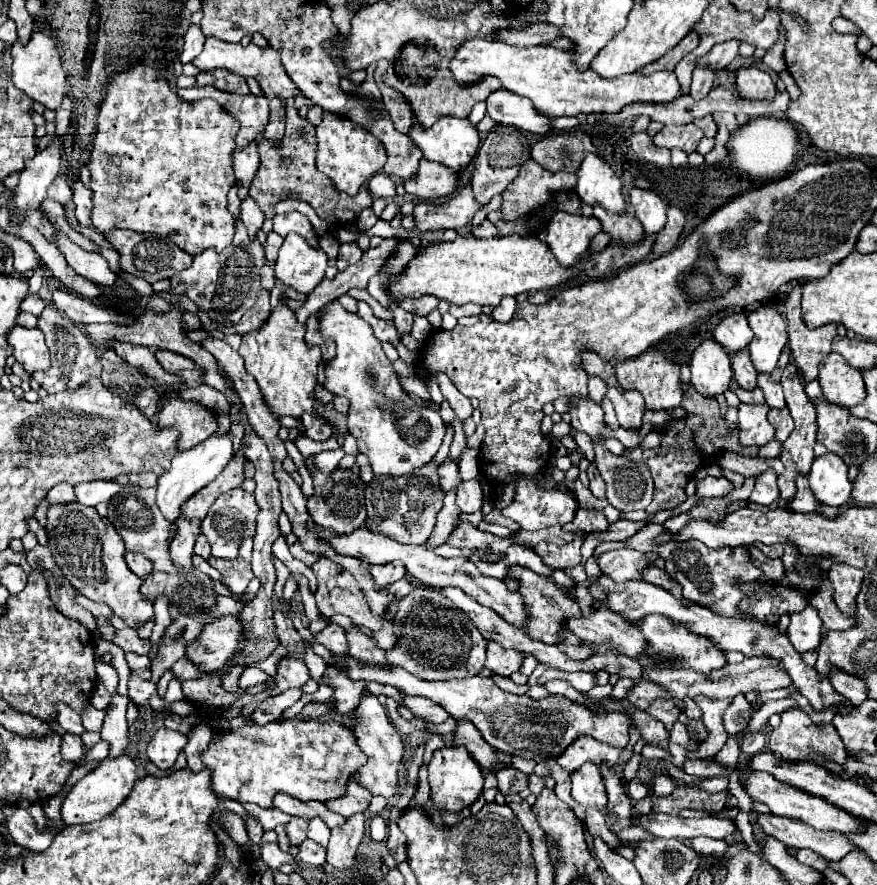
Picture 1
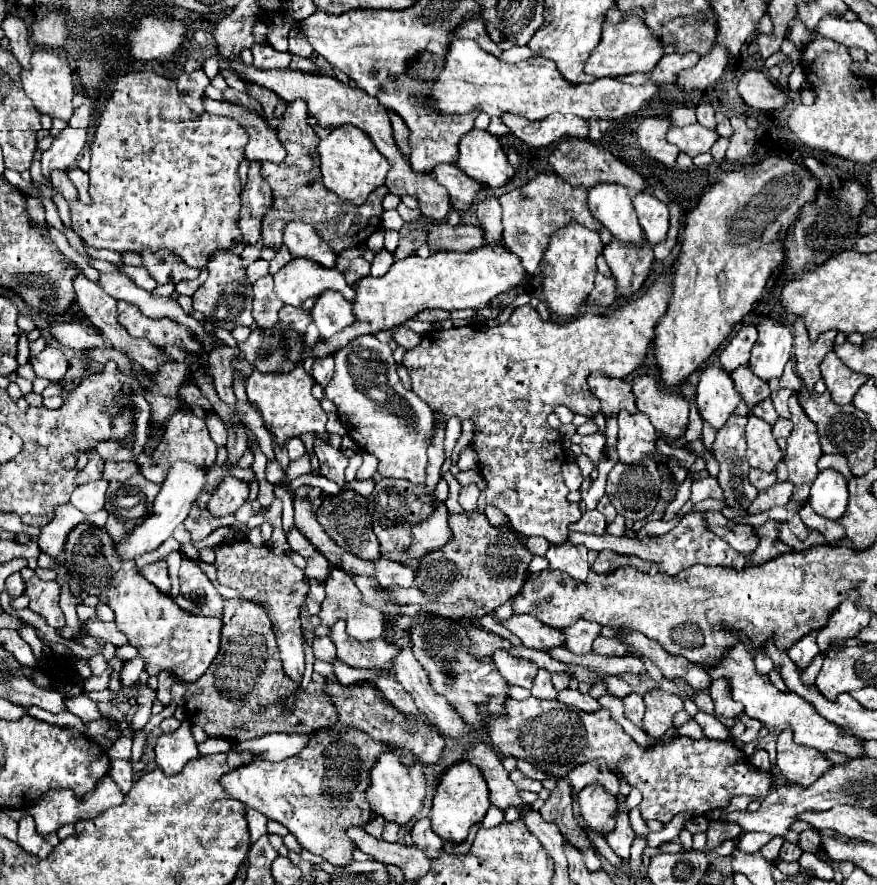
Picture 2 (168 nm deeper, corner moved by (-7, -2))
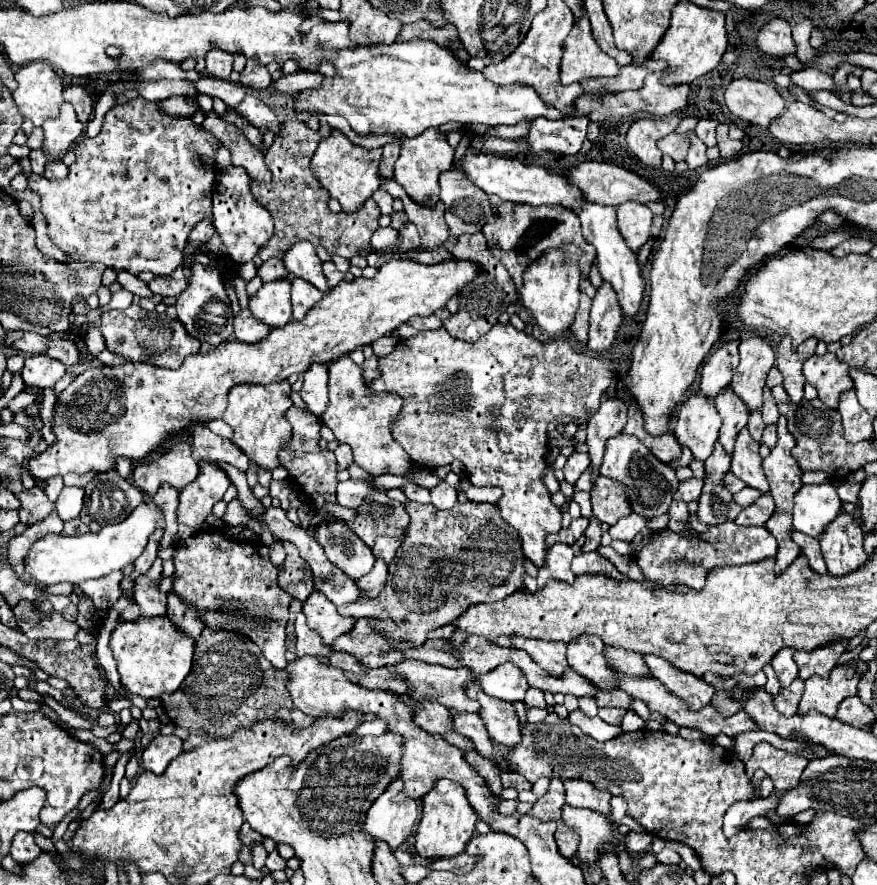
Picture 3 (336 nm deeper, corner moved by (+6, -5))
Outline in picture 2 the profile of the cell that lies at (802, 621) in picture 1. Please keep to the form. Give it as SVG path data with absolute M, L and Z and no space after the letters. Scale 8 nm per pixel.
M808 634L806 638L800 638L800 640L794 642L794 646L790 646L790 650L788 650L788 656L790 656L790 658L794 660L794 664L796 664L798 668L802 668L802 670L804 670L804 668L812 662L812 658L820 652L814 636L816 636L816 634Z

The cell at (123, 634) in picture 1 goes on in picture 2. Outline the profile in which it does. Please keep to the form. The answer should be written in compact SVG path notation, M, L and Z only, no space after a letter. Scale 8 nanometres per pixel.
M94 618L94 620L88 620L88 622L84 624L84 628L88 628L94 638L112 642L114 646L124 646L124 644L128 644L128 642L126 642L126 636L116 628L114 622L100 622L98 618Z

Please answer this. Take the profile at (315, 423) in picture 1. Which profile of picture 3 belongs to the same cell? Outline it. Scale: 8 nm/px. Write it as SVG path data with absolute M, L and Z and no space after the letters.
M349 479L348 481L339 482L337 487L337 503L343 505L343 507L357 509L361 505L361 501L373 489L377 489L377 487L363 480Z

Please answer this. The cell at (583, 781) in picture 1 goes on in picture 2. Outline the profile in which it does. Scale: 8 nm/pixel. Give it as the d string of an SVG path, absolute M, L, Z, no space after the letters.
M594 782L594 786L582 788L578 792L578 800L580 800L580 812L592 830L606 834L614 828L612 816L618 808L618 800L616 796L606 794L606 790L598 786L598 782Z

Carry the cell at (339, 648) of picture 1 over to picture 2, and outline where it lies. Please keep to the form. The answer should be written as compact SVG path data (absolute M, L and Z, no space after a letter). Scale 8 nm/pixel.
M338 620L330 628L330 638L336 644L336 656L348 666L356 668L392 668L392 660L398 654L398 646L386 644L382 638L370 642L358 642L346 634L346 622Z

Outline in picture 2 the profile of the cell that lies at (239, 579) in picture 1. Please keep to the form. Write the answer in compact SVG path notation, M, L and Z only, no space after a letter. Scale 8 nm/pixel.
M228 542L216 546L216 568L218 582L238 590L244 598L264 604L272 626L276 630L276 642L280 648L280 658L284 664L284 674L292 682L302 682L304 674L304 638L300 630L300 606L308 594L308 582L304 582L304 572L288 558L276 556L268 546L254 548L250 542Z

